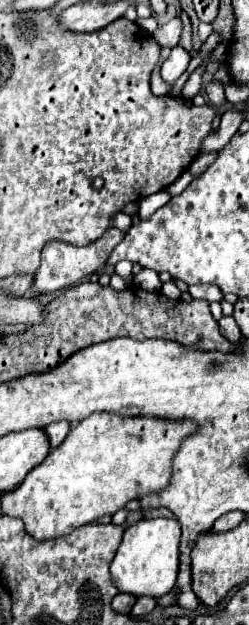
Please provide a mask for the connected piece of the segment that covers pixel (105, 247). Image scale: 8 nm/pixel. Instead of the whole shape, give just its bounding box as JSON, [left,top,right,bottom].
[32,227,124,293]

